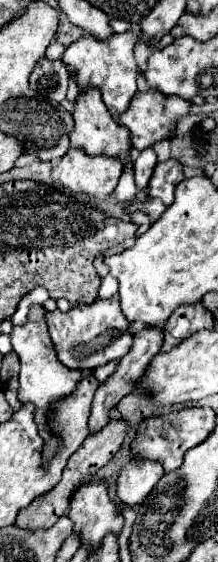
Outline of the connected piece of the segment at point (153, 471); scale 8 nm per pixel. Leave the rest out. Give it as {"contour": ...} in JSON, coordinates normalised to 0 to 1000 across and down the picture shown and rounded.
{"contour":[[[601,819],[592,829],[573,829],[537,854],[537,883],[546,893],[573,900],[638,900],[702,872],[702,865],[748,847],[748,829],[729,822],[674,822],[674,819]]]}

